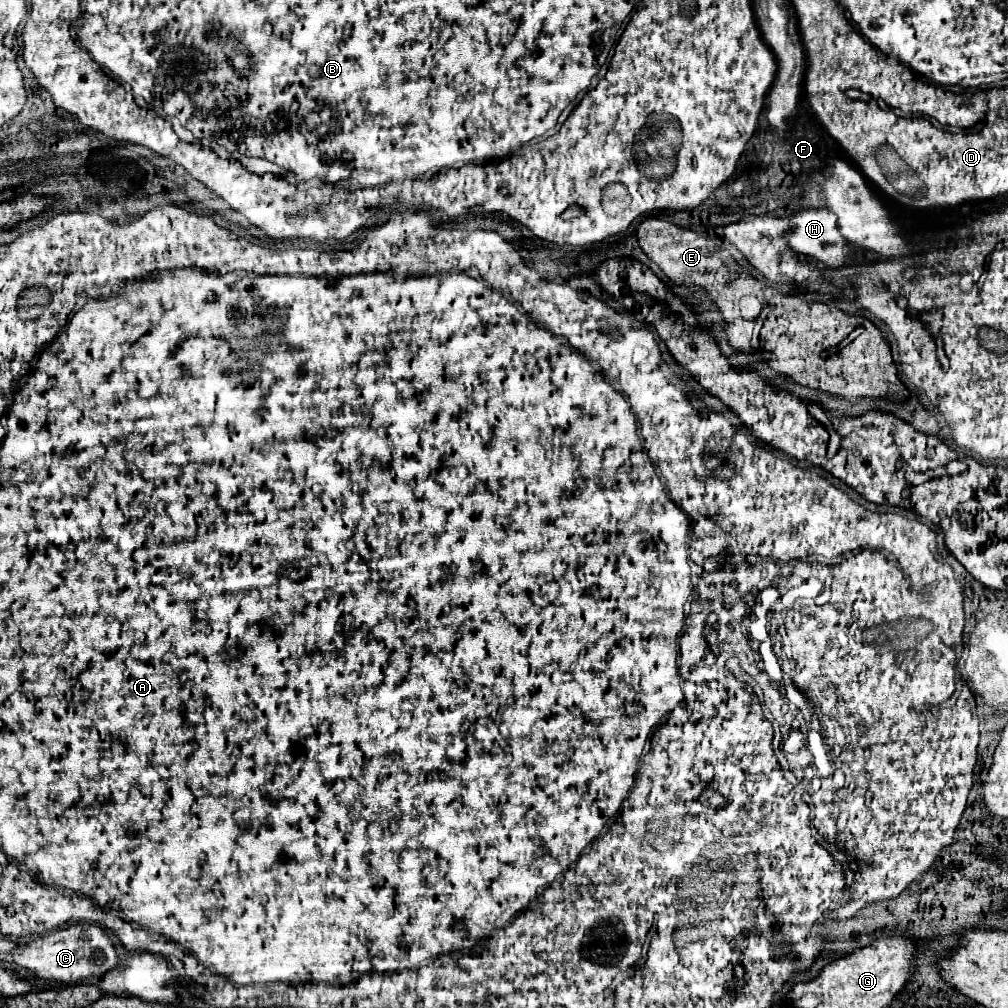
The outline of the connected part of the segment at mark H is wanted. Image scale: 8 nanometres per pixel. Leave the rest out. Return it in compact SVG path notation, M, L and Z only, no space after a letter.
M800 209L800 211L794 211L790 215L784 217L788 223L792 223L794 227L788 229L782 239L792 247L792 251L796 253L804 253L804 255L810 255L818 261L822 261L826 267L830 269L836 269L844 263L848 263L848 255L852 253L852 247L846 243L846 239L838 233L838 225L836 225L836 217L830 215L830 211L826 209Z

